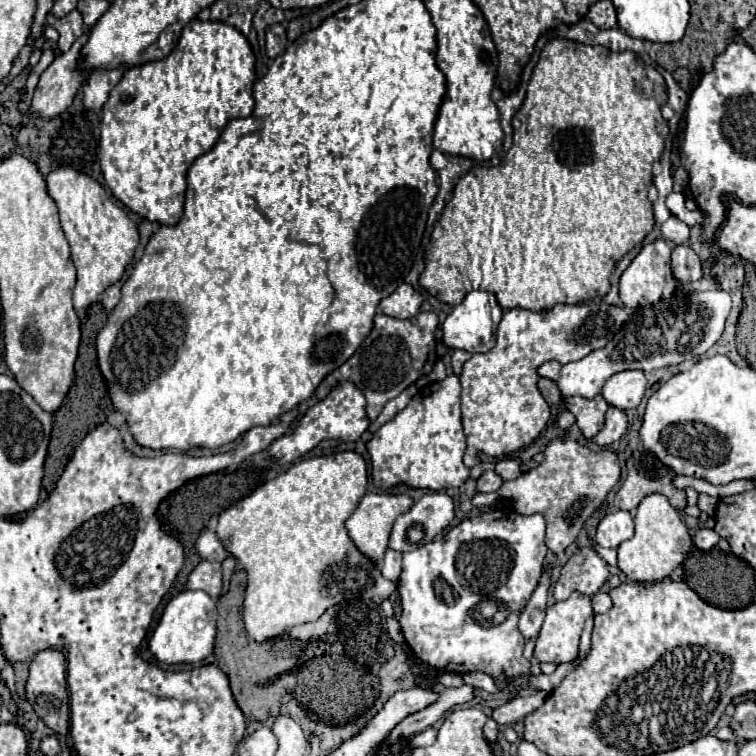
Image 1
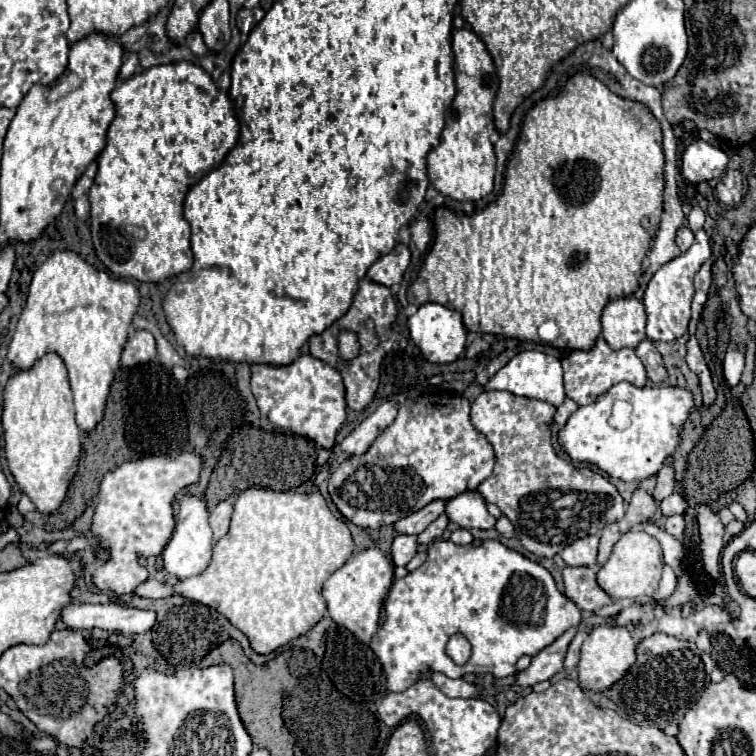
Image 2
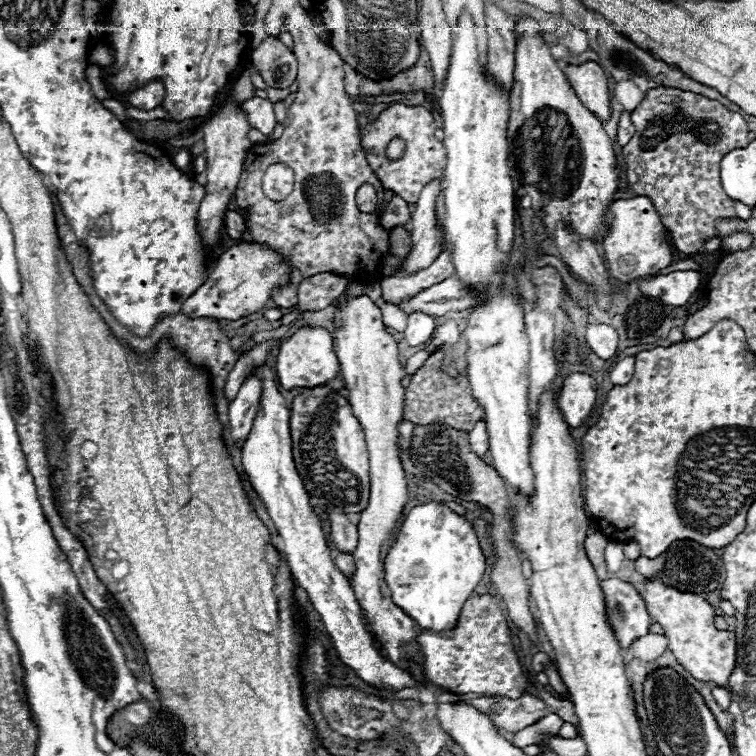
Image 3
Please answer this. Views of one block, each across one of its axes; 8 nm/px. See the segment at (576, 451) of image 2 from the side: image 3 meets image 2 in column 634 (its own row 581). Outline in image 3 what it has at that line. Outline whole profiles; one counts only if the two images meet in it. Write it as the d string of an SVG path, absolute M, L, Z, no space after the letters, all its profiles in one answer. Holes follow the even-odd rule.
M424 502L414 506L394 532L392 548L384 560L384 578L392 590L392 600L422 628L440 632L452 628L462 604L472 596L486 570L472 524L444 506L444 502Z

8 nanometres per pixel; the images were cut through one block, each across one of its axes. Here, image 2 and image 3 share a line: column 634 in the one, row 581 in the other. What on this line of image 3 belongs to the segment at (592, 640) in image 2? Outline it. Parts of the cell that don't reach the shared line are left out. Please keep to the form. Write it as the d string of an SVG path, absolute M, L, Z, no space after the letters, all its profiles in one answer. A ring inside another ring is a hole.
M642 580L644 582L644 602L648 614L654 622L664 628L668 646L674 652L676 660L698 680L710 682L714 686L728 688L728 678L736 668L736 636L730 630L718 630L714 626L714 606L708 604L698 594L678 592L676 588L664 586L660 580Z

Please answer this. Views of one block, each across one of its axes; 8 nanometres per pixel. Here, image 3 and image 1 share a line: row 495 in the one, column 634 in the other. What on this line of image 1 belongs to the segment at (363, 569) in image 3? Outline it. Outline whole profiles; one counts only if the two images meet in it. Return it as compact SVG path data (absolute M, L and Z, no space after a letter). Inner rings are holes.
M626 370L606 380L602 388L602 396L610 406L628 410L628 408L636 408L642 402L646 388L648 382L642 370Z

